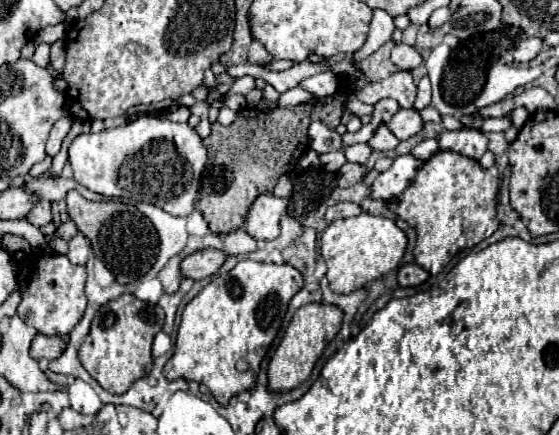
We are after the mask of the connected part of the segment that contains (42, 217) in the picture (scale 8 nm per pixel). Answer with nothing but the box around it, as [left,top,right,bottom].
[27,200,53,228]

